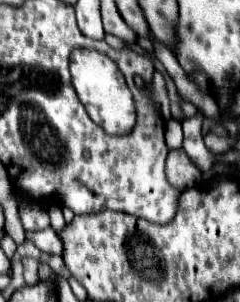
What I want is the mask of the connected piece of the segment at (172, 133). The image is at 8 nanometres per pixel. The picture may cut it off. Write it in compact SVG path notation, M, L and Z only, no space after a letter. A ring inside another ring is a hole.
M167 120L165 124L165 142L169 148L179 148L183 144L183 128L177 120Z

